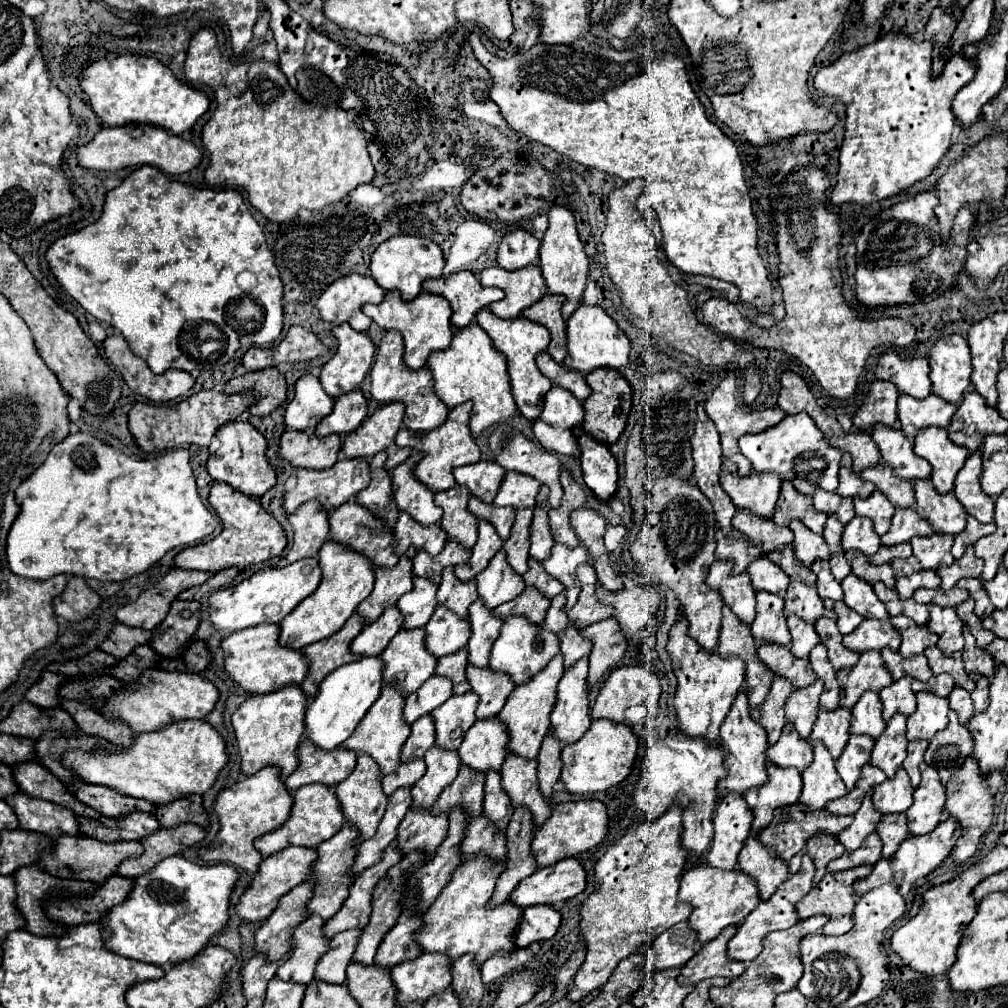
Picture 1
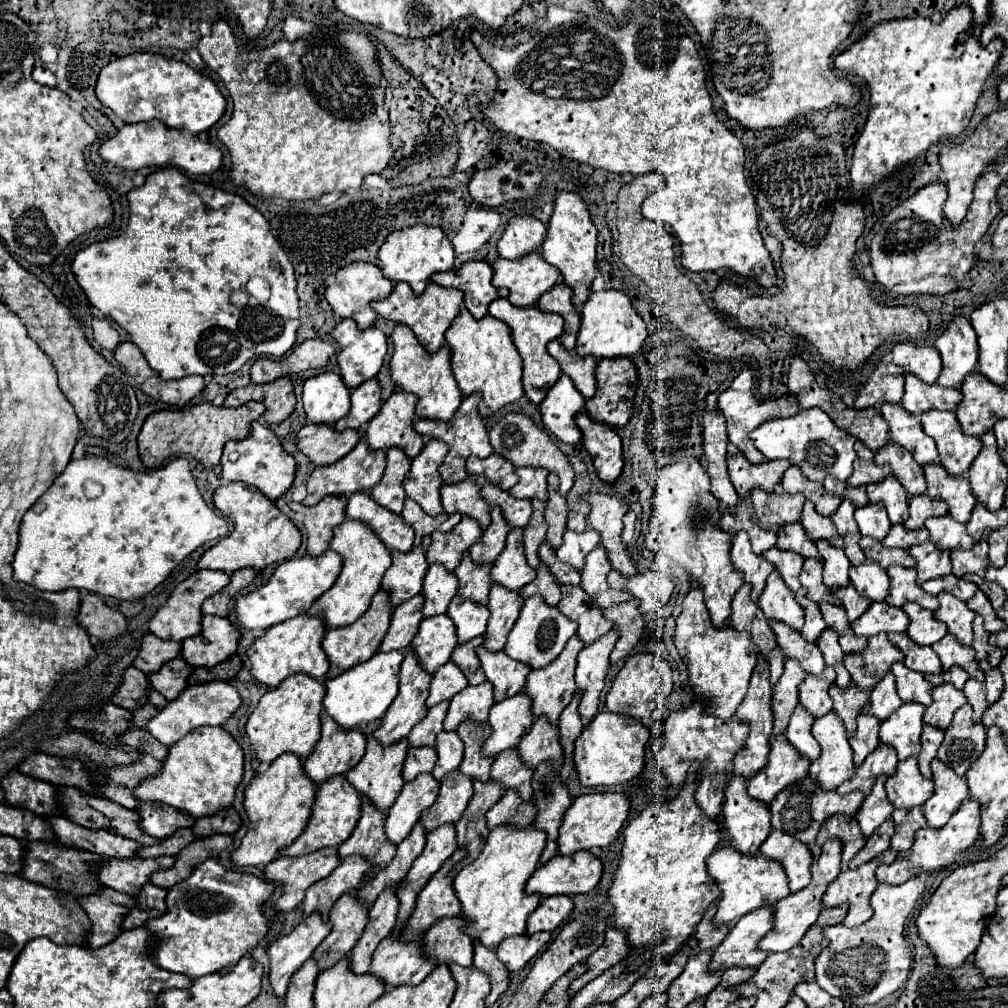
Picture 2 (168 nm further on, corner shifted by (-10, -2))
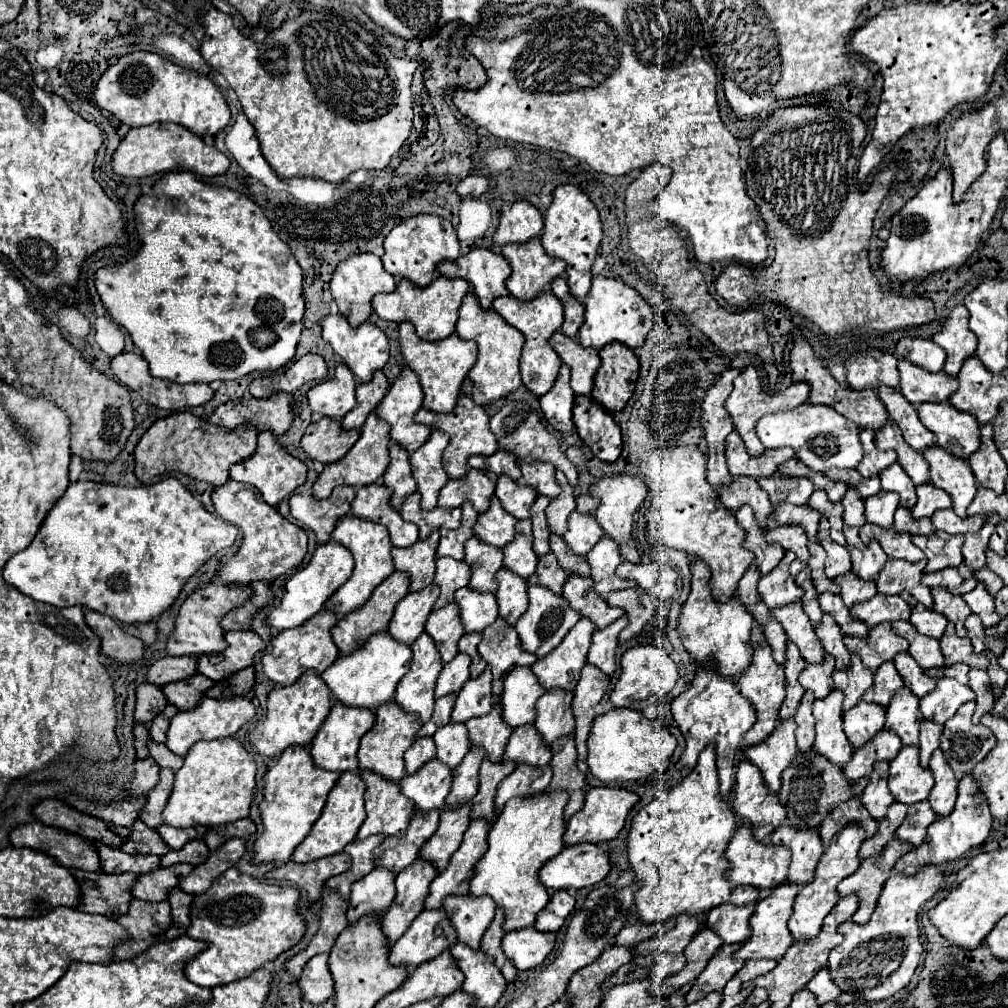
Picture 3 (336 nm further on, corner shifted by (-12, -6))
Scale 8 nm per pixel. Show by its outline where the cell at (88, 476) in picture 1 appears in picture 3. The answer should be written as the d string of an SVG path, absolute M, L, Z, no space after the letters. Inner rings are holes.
M173 476L169 478L163 478L159 480L157 484L151 484L151 486L139 486L139 488L129 488L129 486L115 486L115 484L105 484L105 482L73 482L69 484L69 488L65 490L65 494L53 504L53 508L47 512L39 532L35 534L33 542L19 554L15 554L7 564L5 564L5 570L3 570L3 576L5 580L9 580L19 592L39 600L39 602L47 602L47 604L53 604L53 606L75 606L75 604L81 604L85 608L91 608L91 610L97 610L101 614L107 614L115 620L123 620L127 624L135 624L135 622L149 622L153 618L157 618L163 610L167 610L175 598L179 596L181 592L181 586L187 582L187 578L191 574L197 572L197 568L201 568L211 556L215 556L217 552L229 548L235 540L237 540L237 526L225 522L223 518L219 516L213 516L209 514L203 504L199 500L193 498L193 494Z

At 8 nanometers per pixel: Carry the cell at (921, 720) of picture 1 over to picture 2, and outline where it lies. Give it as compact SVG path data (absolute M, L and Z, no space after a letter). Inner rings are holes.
M951 682L935 686L933 704L925 710L923 722L945 730L951 724L955 710L961 708L965 702L967 702L967 696L961 690L955 690L955 686L951 686Z

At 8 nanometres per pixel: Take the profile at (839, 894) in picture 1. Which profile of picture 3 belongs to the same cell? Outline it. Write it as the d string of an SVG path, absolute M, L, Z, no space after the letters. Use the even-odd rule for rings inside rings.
M893 838L883 848L881 856L873 856L873 858L861 862L859 870L853 876L847 876L845 880L839 882L837 892L839 892L841 898L851 896L851 894L855 894L859 898L859 908L853 914L855 924L867 924L869 922L869 918L871 918L871 914L875 910L879 892L881 892L885 880L889 878L895 862L903 854L907 854L911 848L913 846L909 846L907 842L901 842L901 840Z

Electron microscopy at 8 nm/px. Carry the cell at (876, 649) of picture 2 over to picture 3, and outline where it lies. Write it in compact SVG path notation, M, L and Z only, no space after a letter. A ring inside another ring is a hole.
M881 624L869 628L867 638L849 638L845 636L845 646L851 654L857 654L865 668L877 672L877 668L885 662L891 662L899 652L909 650L909 642L897 636L891 630L891 624Z

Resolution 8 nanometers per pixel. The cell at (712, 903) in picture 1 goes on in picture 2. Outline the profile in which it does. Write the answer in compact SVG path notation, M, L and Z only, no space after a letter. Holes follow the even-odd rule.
M725 846L725 848L715 850L707 858L707 870L709 870L709 876L713 876L721 888L715 924L725 924L725 922L733 924L741 916L749 914L751 910L763 906L763 904L775 904L789 894L787 874L785 874L783 866L779 866L779 862L775 862L773 858L763 858L763 854L745 856L745 854L739 854L735 848Z

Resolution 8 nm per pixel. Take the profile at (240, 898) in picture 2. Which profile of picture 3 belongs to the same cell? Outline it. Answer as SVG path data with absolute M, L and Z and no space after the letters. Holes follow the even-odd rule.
M235 868L225 870L205 894L197 894L191 902L191 924L185 934L209 946L185 964L183 974L193 984L213 988L241 980L265 962L271 962L295 946L305 932L303 918L295 910L297 900L299 890L293 886L263 884Z

